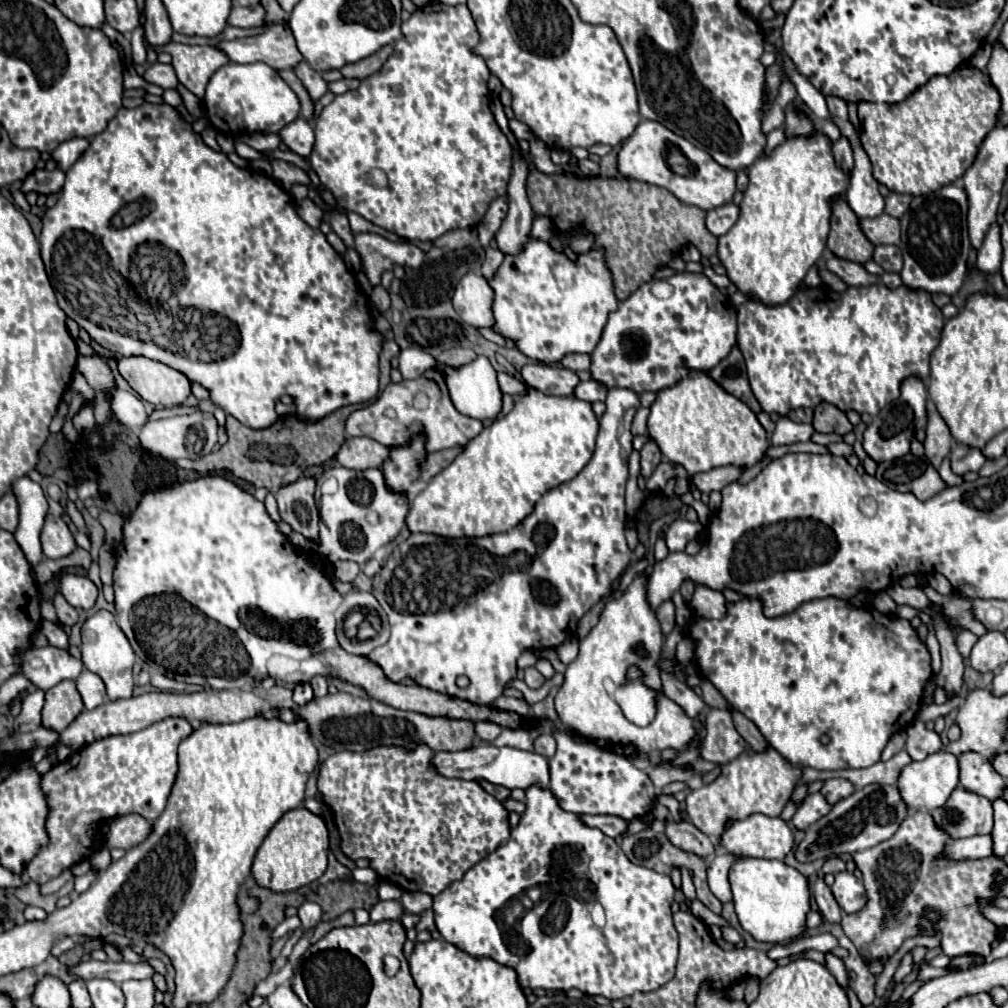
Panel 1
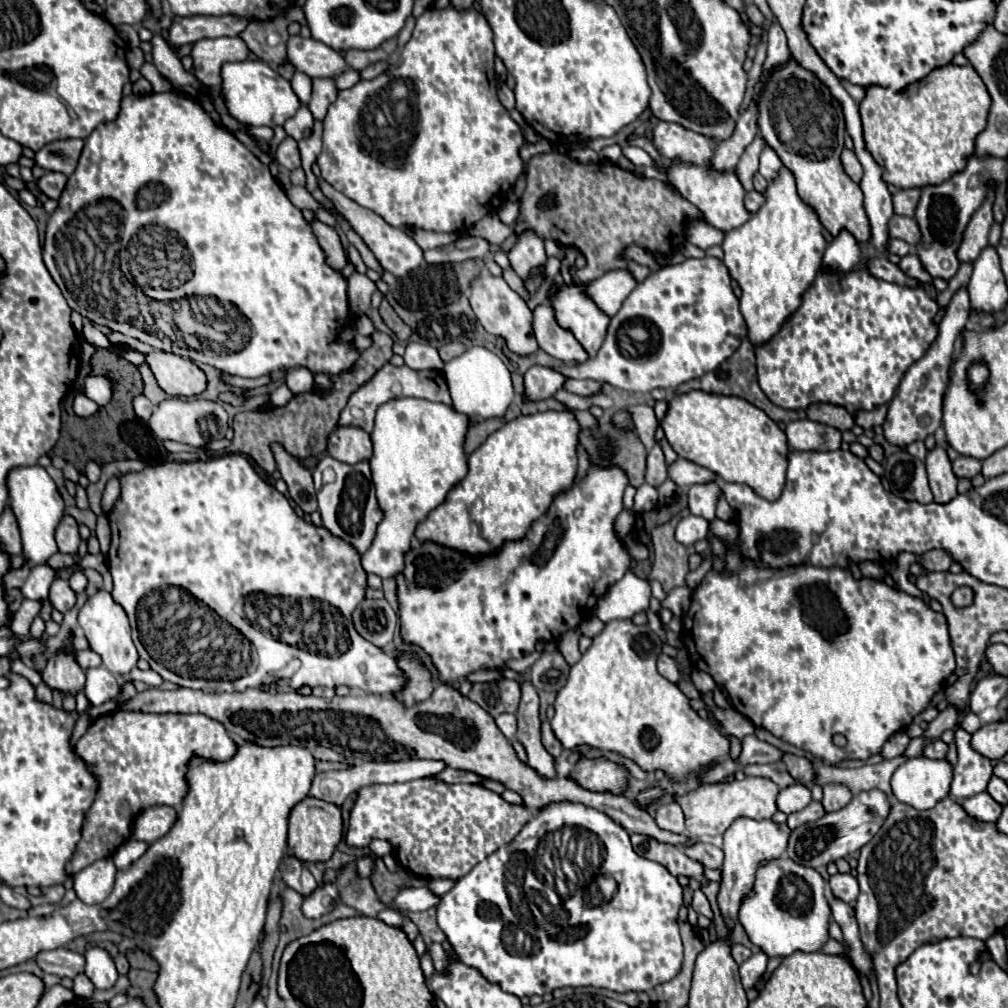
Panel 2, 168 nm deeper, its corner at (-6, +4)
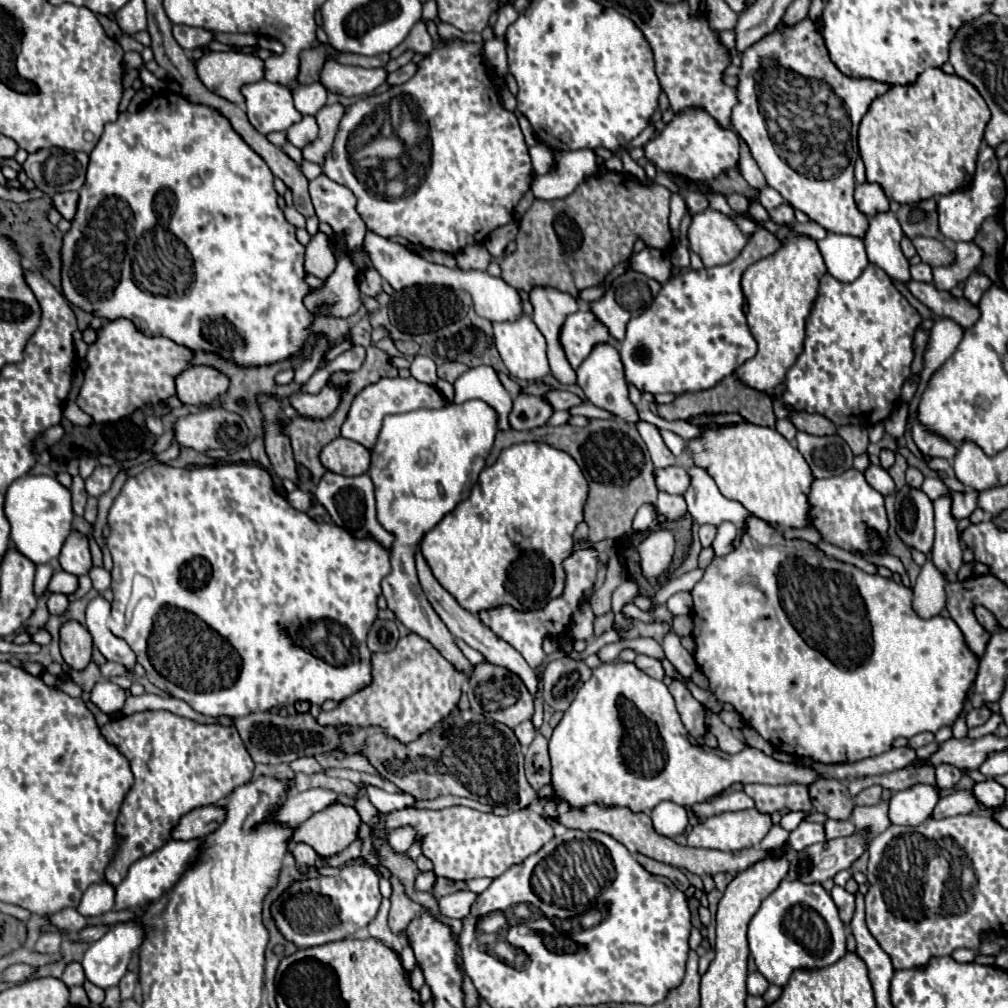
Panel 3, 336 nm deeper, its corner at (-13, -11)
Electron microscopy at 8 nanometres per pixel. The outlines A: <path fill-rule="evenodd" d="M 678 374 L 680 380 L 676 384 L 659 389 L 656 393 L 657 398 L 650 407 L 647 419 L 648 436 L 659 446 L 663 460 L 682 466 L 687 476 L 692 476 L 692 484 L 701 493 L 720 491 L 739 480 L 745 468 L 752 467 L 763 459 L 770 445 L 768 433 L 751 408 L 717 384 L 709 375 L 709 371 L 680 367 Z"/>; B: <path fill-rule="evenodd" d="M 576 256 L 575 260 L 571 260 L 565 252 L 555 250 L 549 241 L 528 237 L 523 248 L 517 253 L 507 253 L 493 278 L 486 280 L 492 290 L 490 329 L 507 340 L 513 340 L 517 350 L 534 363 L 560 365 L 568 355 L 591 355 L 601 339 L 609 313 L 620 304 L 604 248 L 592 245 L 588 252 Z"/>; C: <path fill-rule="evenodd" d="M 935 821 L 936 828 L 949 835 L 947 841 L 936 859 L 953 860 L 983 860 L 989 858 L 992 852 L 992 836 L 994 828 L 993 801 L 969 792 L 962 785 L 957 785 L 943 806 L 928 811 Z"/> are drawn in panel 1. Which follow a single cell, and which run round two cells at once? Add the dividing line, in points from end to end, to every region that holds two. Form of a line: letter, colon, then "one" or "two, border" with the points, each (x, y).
A: two, border (745, 467), (728, 463), (711, 467), (705, 471), (698, 471), (692, 476)
B: one
C: two, border (989, 835), (981, 834), (966, 838), (950, 839)

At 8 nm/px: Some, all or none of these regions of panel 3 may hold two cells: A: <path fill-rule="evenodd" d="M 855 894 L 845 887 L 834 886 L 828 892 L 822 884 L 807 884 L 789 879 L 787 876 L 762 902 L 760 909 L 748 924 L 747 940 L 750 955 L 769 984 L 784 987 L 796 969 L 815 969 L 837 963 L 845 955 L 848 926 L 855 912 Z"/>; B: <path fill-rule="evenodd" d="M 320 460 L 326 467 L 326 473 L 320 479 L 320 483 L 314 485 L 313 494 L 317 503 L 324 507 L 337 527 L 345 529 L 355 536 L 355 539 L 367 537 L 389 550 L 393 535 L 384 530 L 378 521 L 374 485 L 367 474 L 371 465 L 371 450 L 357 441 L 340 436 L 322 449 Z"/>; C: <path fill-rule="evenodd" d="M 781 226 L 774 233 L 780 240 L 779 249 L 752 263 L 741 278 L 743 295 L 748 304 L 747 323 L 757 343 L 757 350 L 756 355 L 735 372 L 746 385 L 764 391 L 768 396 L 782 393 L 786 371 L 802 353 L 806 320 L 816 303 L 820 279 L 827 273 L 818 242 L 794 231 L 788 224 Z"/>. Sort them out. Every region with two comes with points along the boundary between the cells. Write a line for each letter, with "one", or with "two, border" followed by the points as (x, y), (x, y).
A: two, border (829, 892), (830, 898), (837, 908), (839, 919), (847, 927)
B: two, border (326, 470), (348, 476), (366, 474)
C: one

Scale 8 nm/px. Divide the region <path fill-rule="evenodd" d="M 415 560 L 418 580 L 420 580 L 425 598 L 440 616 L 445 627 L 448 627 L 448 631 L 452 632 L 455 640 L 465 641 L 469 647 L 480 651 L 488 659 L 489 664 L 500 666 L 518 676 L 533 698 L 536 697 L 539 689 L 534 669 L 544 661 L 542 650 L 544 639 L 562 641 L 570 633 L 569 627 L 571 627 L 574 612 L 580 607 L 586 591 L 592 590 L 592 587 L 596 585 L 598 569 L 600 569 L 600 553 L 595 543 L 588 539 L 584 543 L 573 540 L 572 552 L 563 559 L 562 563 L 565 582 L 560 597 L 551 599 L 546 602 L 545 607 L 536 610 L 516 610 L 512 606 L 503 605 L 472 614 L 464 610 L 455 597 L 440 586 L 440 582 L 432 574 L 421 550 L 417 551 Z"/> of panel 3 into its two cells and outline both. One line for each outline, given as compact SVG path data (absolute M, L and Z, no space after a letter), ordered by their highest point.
M588 539L584 543L573 540L572 552L563 559L562 568L565 573L562 595L546 602L545 607L536 610L516 610L512 606L503 605L477 613L480 622L493 631L496 637L503 639L513 649L516 649L532 669L536 669L544 661L542 650L544 639L564 640L565 636L570 633L572 617L580 607L586 591L592 590L592 587L596 585L598 569L600 569L600 553L595 543Z
M421 550L417 551L415 560L418 580L420 580L420 586L424 591L425 598L428 599L437 615L440 616L445 627L448 627L448 631L452 632L452 636L455 640L465 641L469 647L480 651L480 653L488 659L489 664L500 666L503 669L507 669L508 672L512 672L514 675L518 676L520 681L522 681L522 684L528 688L528 692L530 692L531 697L535 698L539 689L538 681L536 681L537 674L532 667L528 666L524 657L522 657L516 649L513 649L508 645L508 643L503 641L503 639L496 637L493 631L490 631L488 627L484 626L484 624L480 622L477 614L472 614L470 611L464 610L464 607L457 603L455 597L452 596L451 593L448 593L444 587L440 586L440 582L432 574L430 566L426 559L424 559Z

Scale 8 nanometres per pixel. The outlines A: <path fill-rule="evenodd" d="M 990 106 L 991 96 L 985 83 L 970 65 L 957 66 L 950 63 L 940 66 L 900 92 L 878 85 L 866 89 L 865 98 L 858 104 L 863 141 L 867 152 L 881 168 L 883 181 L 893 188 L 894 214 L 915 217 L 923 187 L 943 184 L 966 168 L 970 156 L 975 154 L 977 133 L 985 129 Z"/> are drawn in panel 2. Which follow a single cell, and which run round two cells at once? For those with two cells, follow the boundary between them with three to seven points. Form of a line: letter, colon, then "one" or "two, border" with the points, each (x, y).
A: two, border (920, 189), (918, 187), (908, 187), (893, 190)

